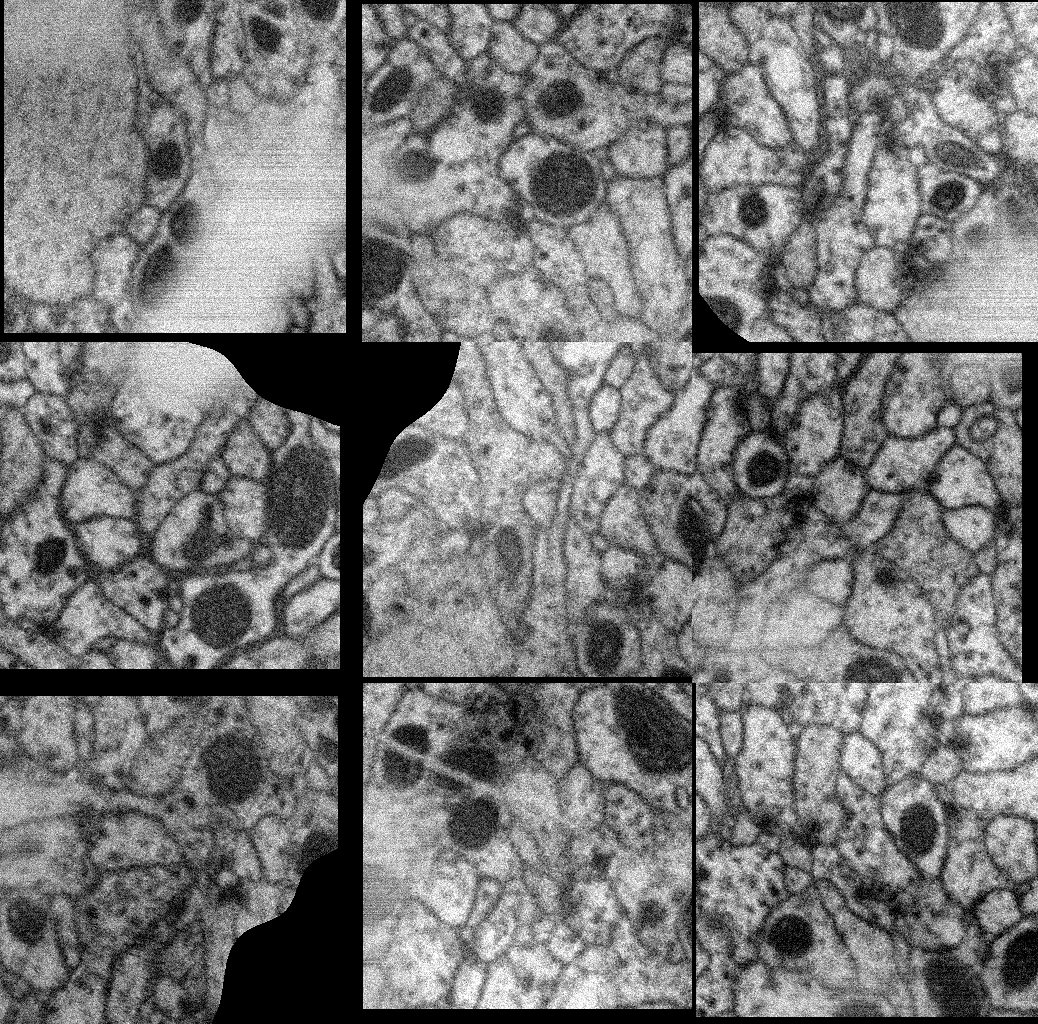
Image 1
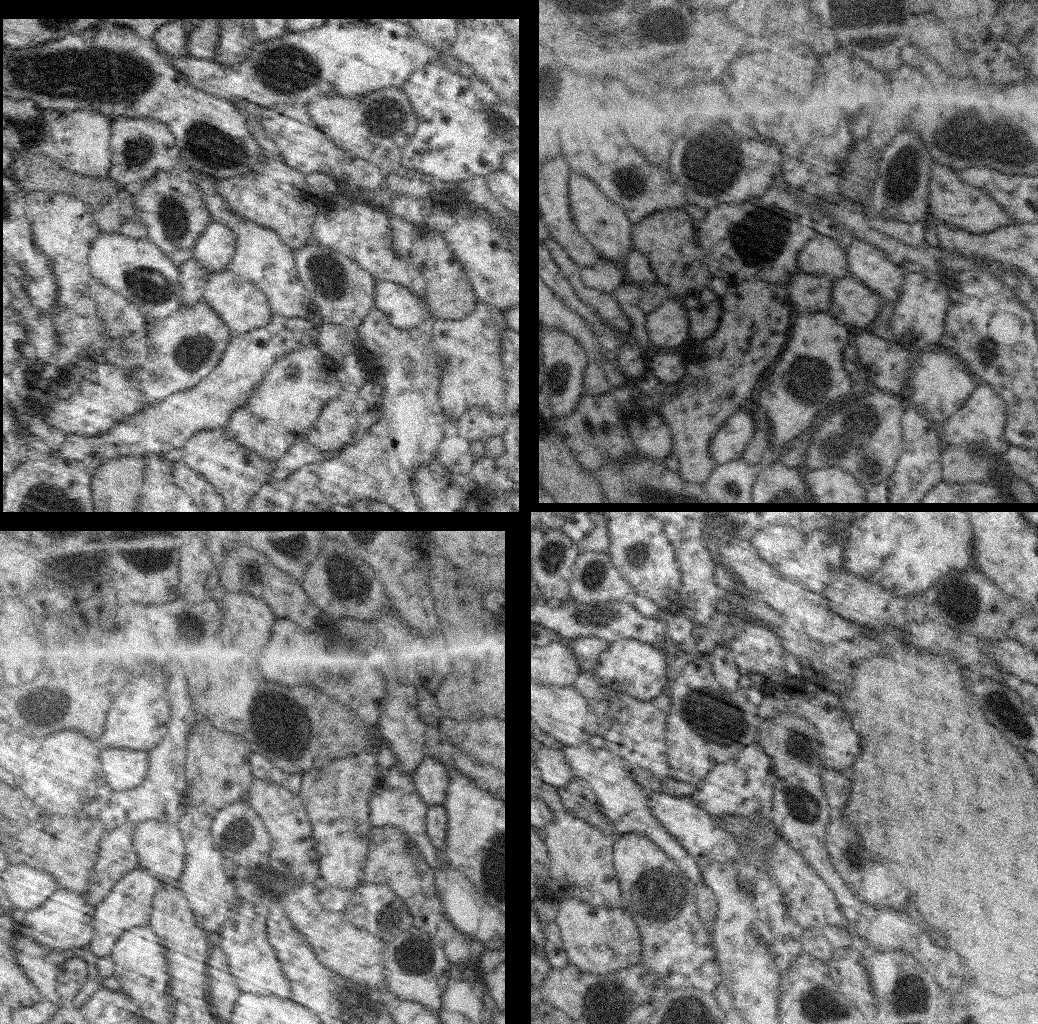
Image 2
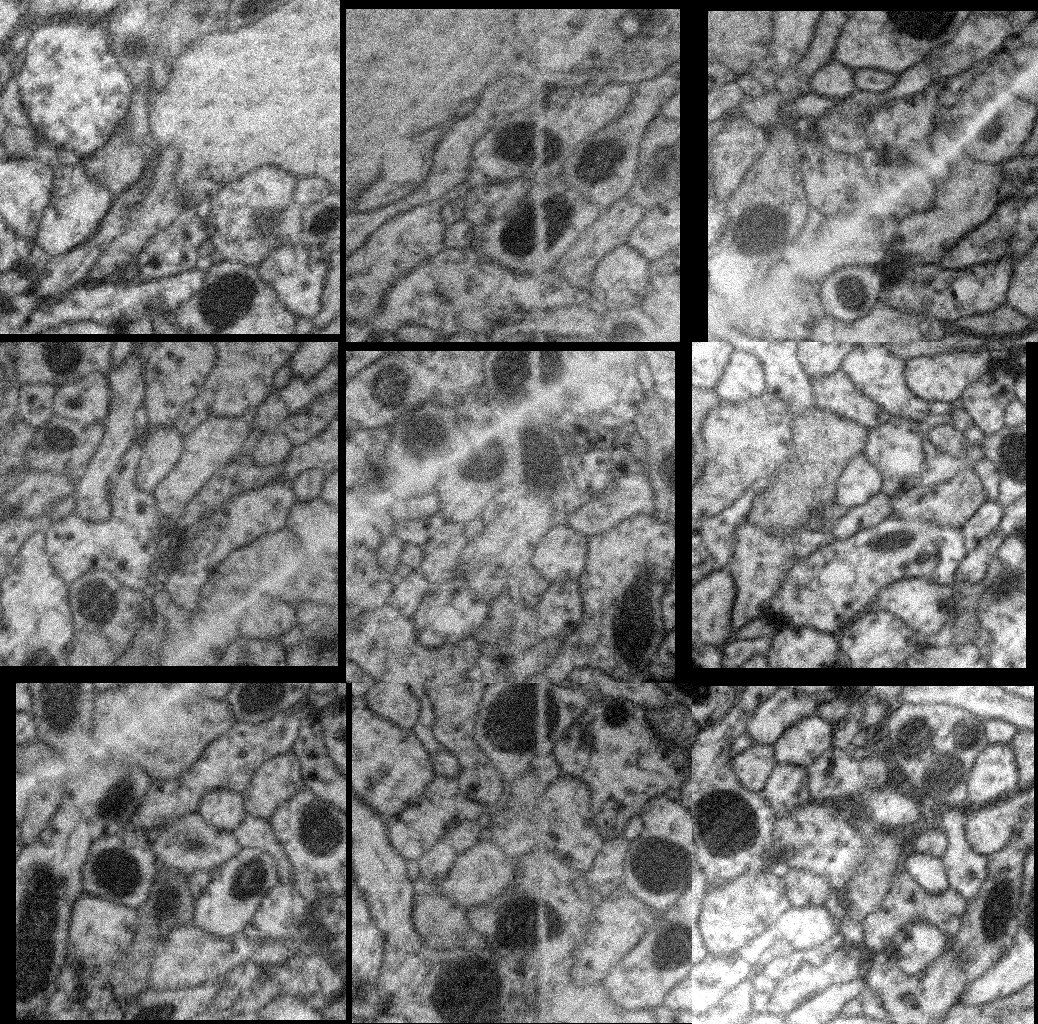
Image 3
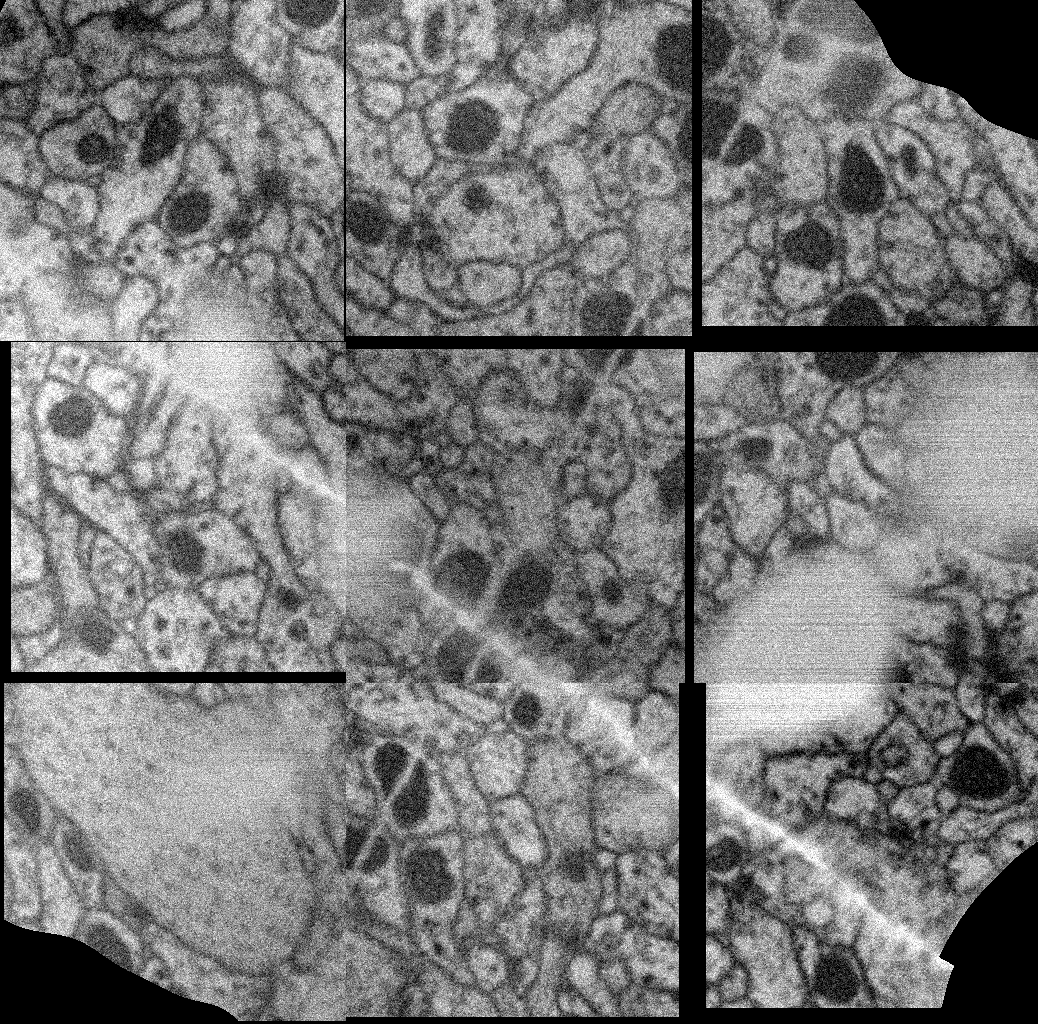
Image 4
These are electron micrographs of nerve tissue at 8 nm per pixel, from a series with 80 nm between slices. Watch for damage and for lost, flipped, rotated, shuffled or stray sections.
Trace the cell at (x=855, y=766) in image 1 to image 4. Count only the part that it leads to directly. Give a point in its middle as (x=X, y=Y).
(x=369, y=290)

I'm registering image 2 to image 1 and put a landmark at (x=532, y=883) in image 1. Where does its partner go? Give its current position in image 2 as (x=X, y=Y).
(x=511, y=489)

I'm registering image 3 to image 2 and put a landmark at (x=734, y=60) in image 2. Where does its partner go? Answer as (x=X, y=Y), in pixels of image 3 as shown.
(x=558, y=854)

